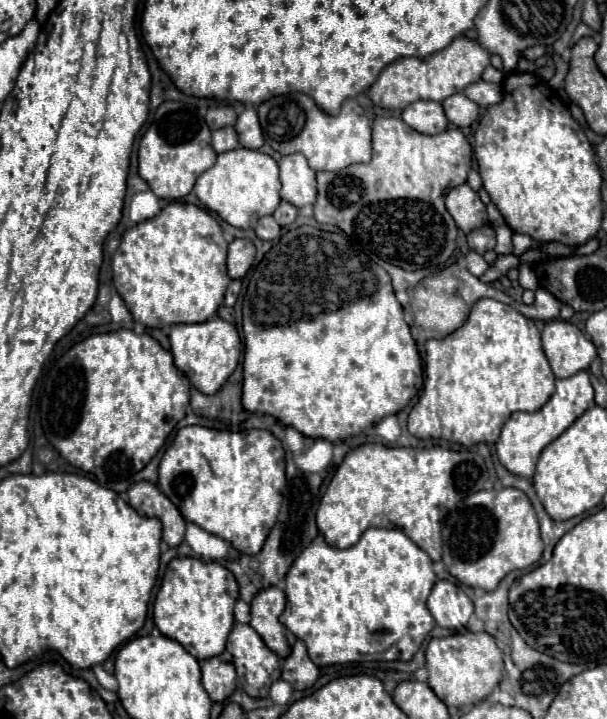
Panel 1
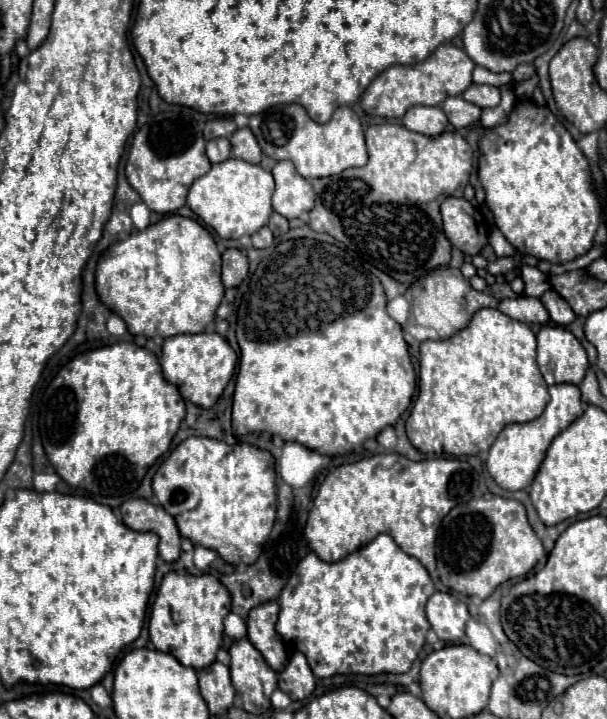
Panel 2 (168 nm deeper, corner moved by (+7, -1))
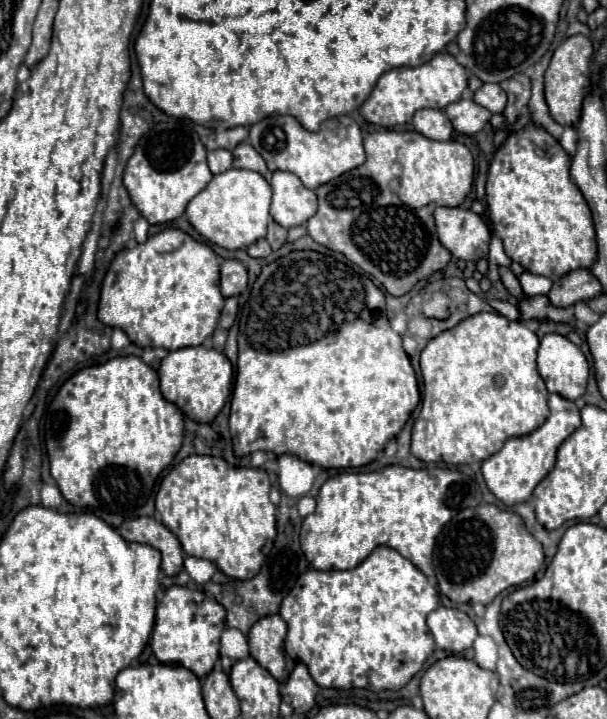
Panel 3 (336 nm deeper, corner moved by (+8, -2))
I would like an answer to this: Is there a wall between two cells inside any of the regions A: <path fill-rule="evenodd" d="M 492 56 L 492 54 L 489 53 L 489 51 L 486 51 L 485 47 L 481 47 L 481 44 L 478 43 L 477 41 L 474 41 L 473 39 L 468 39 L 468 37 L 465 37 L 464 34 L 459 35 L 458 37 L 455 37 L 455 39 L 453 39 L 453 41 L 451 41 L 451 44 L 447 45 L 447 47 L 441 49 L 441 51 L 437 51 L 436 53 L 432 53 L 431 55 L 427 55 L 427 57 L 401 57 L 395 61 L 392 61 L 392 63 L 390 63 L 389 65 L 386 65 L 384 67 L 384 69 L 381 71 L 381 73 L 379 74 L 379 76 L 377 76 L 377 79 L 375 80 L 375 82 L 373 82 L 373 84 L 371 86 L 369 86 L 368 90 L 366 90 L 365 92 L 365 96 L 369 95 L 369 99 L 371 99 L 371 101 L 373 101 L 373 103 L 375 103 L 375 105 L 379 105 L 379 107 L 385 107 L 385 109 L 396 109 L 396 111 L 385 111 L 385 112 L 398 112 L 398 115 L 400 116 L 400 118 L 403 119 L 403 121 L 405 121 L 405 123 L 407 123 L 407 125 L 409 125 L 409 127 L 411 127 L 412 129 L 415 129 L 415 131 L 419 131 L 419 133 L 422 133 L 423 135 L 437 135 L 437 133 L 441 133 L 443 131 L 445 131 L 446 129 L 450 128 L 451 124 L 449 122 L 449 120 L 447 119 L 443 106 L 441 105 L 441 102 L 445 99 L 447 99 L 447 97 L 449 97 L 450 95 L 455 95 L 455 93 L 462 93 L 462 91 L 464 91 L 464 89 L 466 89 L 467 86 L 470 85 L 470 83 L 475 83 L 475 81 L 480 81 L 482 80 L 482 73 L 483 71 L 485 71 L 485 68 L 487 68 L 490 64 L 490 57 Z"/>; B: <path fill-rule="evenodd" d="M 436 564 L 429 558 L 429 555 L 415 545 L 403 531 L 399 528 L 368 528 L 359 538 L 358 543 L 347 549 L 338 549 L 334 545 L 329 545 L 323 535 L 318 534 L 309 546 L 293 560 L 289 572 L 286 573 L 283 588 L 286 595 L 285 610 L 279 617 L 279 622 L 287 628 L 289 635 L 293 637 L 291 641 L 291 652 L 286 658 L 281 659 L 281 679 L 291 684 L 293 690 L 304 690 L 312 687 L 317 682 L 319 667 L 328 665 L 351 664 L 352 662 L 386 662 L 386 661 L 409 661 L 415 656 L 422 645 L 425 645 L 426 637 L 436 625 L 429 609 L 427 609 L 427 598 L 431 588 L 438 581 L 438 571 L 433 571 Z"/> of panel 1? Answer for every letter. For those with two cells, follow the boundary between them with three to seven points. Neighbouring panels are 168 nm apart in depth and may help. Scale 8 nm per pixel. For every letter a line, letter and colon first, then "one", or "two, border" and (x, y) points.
A: two, border (440, 102), (419, 99), (410, 102), (398, 112)
B: two, border (293, 639), (297, 637), (303, 641), (308, 657), (318, 667)

